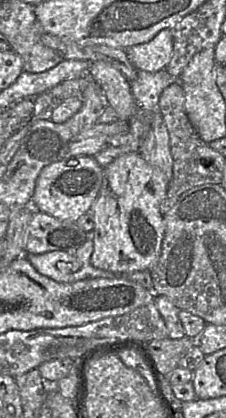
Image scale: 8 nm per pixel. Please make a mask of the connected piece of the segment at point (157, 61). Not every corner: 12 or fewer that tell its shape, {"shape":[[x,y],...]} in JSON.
{"shape":[[171,29],[127,48],[136,69],[166,69],[173,52]]}

